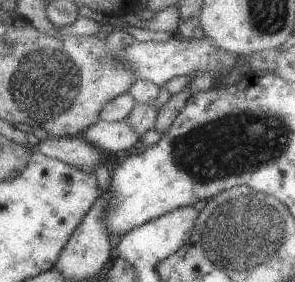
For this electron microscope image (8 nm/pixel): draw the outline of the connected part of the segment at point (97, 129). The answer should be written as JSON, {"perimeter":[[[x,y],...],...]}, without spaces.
{"perimeter":[[[100,119],[88,127],[82,137],[101,151],[117,153],[117,151],[129,151],[131,147],[135,147],[141,136],[127,120],[108,122]]]}

